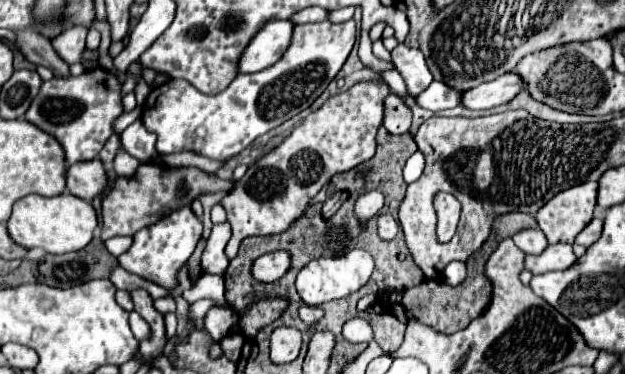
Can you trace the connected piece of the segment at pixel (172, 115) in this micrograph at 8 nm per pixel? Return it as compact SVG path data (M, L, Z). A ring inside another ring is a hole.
M354 19L344 23L320 21L296 25L296 41L292 41L284 57L272 67L250 75L240 73L218 95L202 95L186 79L168 79L150 91L142 119L162 119L162 129L152 129L158 135L156 149L162 151L160 155L194 151L214 161L226 161L240 155L258 135L308 109L308 101L312 105L342 69L354 43Z

